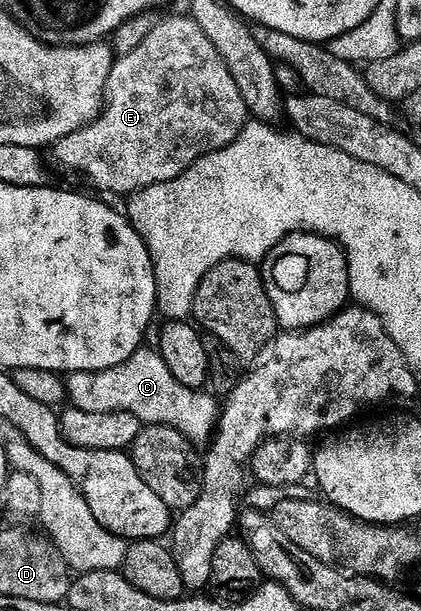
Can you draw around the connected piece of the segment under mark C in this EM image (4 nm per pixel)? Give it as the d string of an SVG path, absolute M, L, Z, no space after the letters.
M142 347L119 367L107 371L79 371L64 378L65 395L70 406L87 412L131 412L146 425L170 425L194 443L204 442L214 432L219 416L219 401L212 392L183 387L163 363L153 347Z

